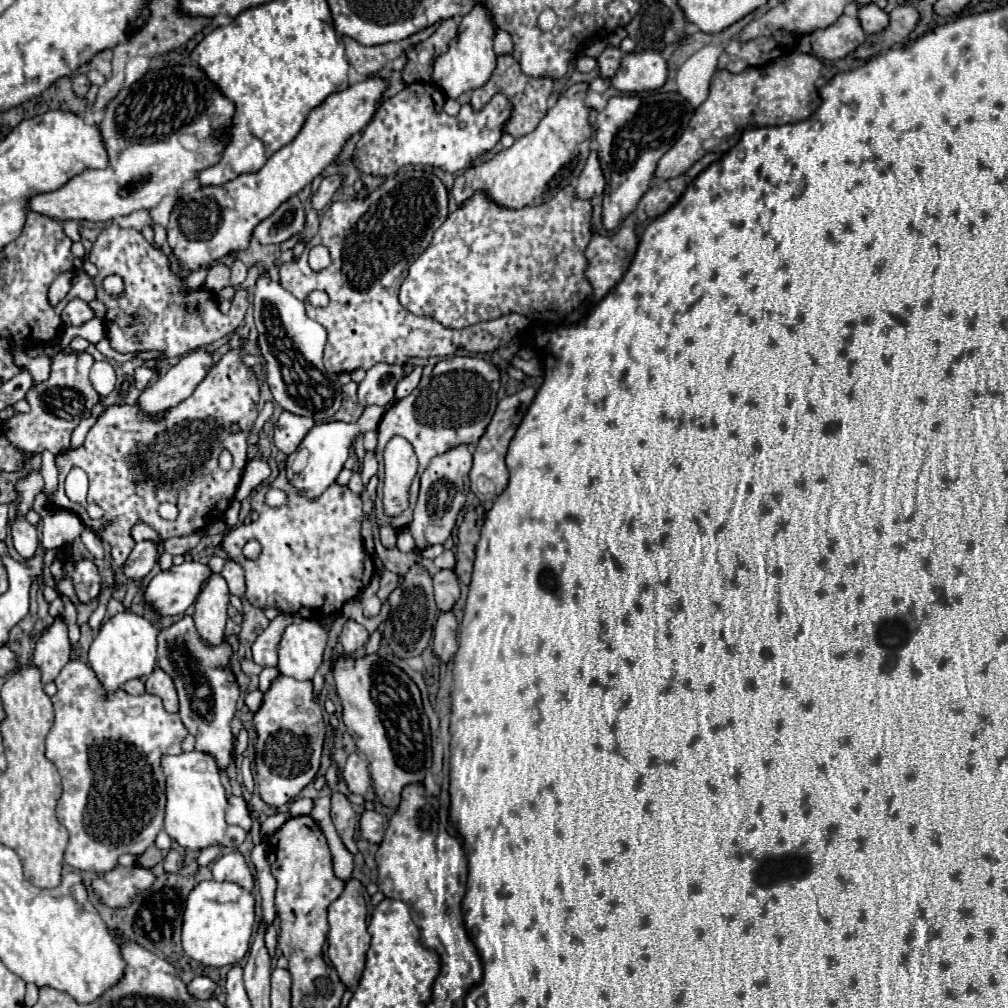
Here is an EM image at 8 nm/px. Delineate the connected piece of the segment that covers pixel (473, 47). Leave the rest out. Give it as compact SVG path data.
M476 4L460 22L458 36L450 42L448 52L434 60L434 72L432 82L448 96L458 98L462 92L470 92L474 88L480 88L488 82L496 68L496 54L492 50L494 36L498 28L492 22L492 14L488 14L488 8L484 4Z

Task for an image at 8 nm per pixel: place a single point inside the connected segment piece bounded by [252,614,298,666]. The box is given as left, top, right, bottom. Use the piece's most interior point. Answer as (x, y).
(264, 648)

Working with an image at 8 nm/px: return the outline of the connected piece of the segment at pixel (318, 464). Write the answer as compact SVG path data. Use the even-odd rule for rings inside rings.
M366 406L362 416L356 420L356 422L324 422L324 424L316 424L302 440L300 448L308 450L308 460L306 460L306 466L300 470L300 472L292 472L292 460L294 456L288 456L288 464L286 464L286 470L288 470L288 476L290 480L296 484L298 490L302 490L308 498L314 498L314 496L320 496L330 484L336 482L336 476L338 472L342 470L348 454L350 454L350 448L352 448L352 442L358 434L362 432L368 432L368 430L376 430L378 428L378 422L384 414L384 408L382 406Z

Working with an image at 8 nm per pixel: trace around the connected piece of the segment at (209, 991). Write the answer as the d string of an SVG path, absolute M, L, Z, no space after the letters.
M196 976L190 984L188 984L188 992L196 998L212 998L214 994L214 988L216 988L216 982L208 976Z

